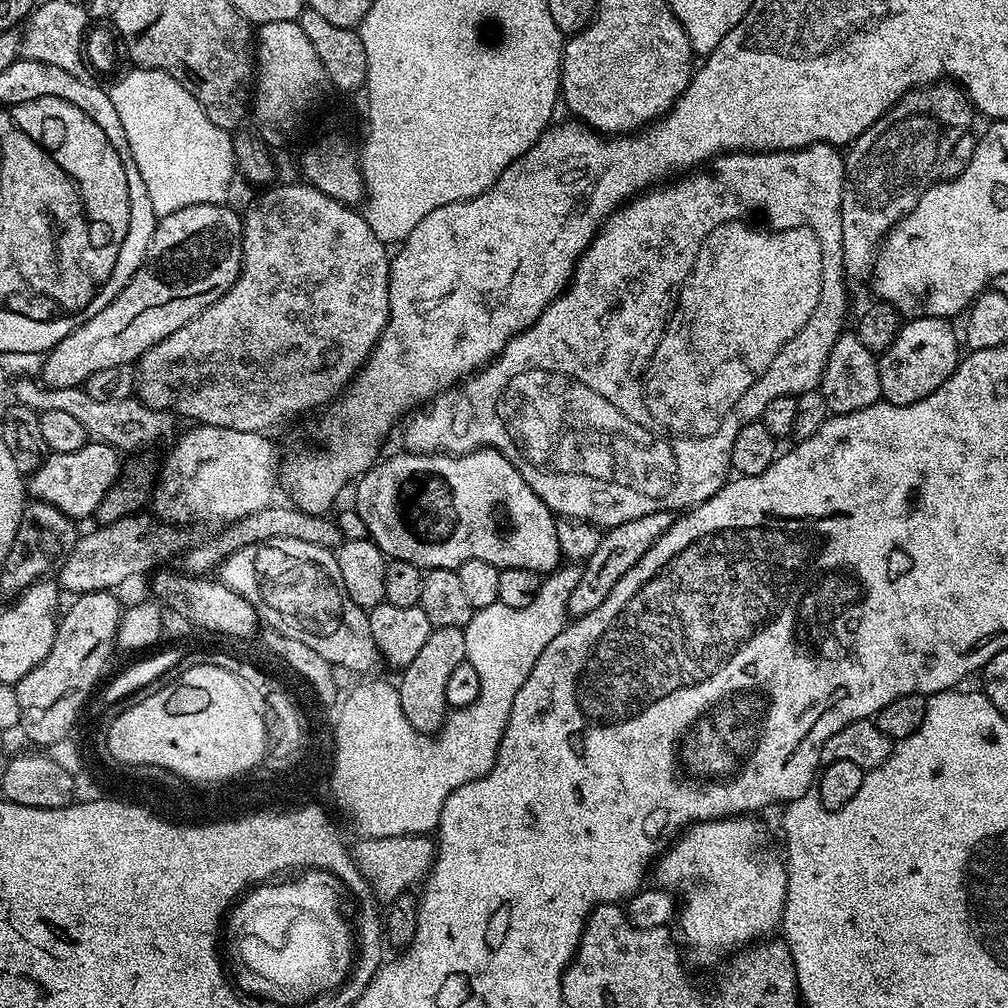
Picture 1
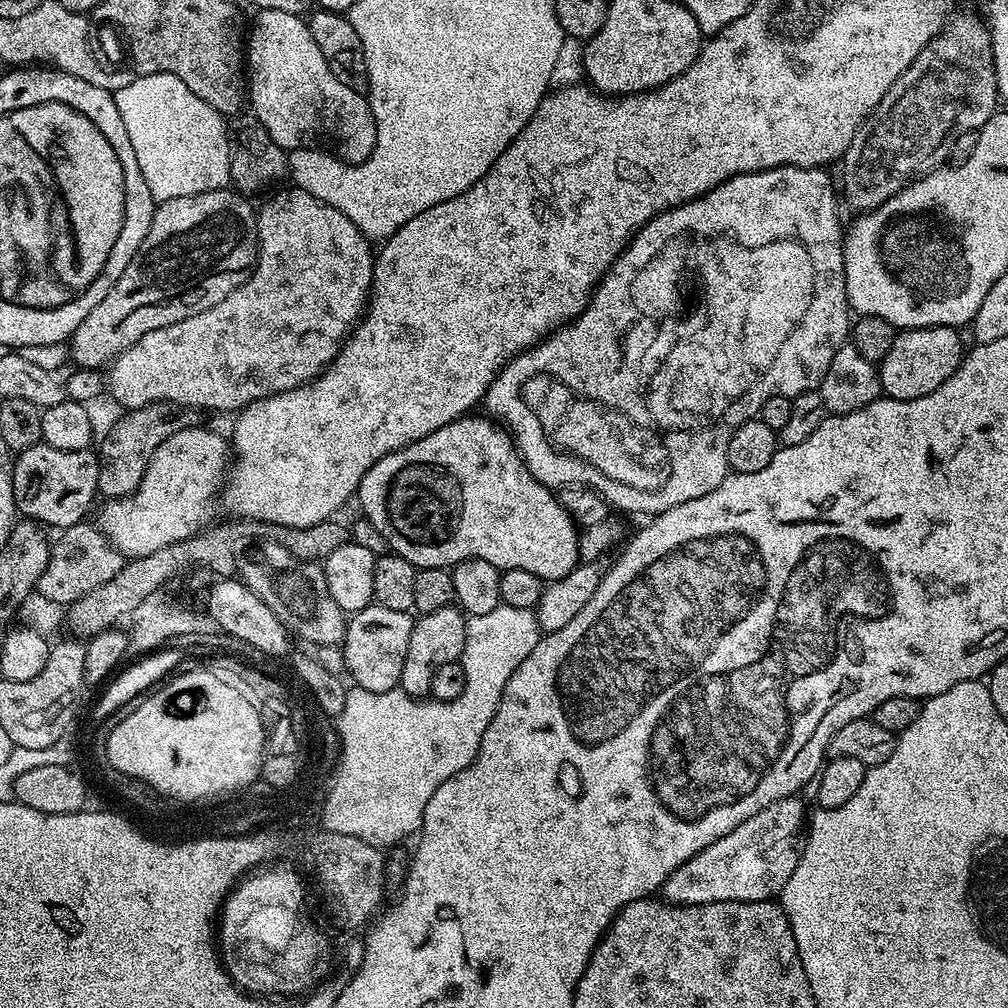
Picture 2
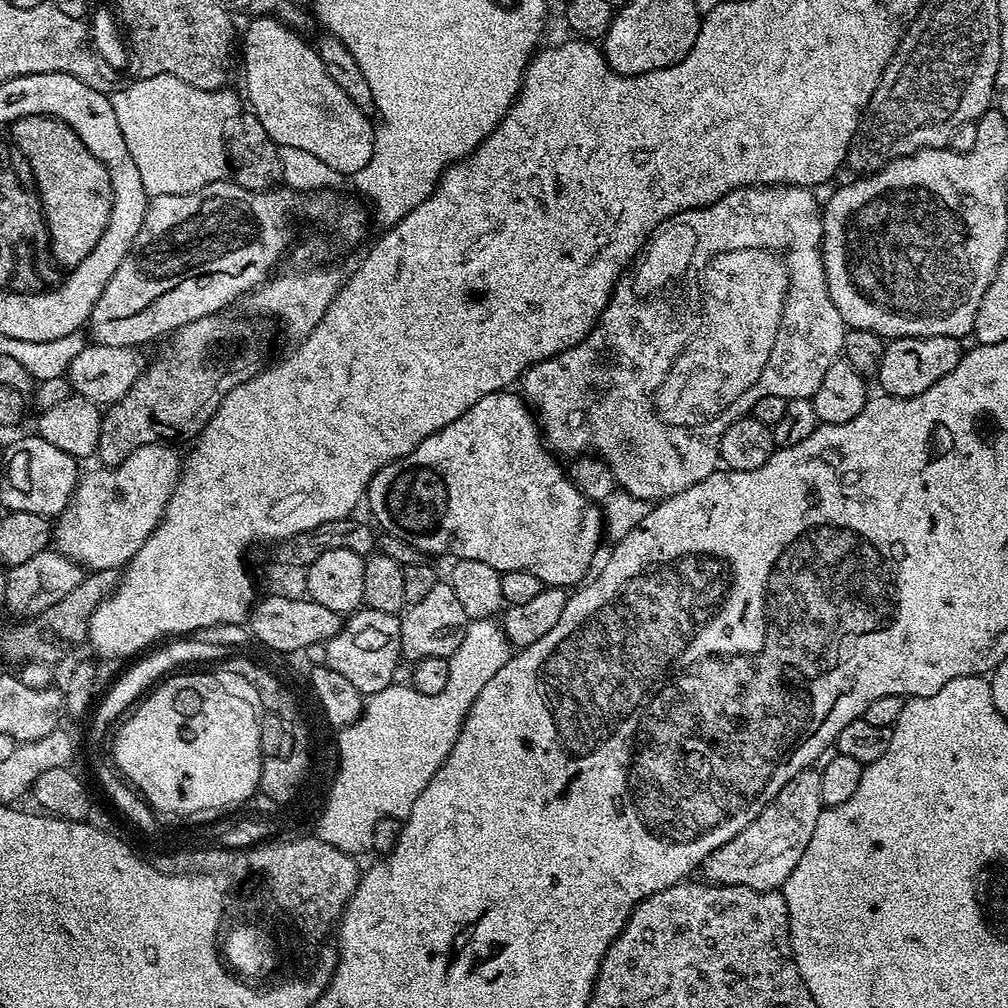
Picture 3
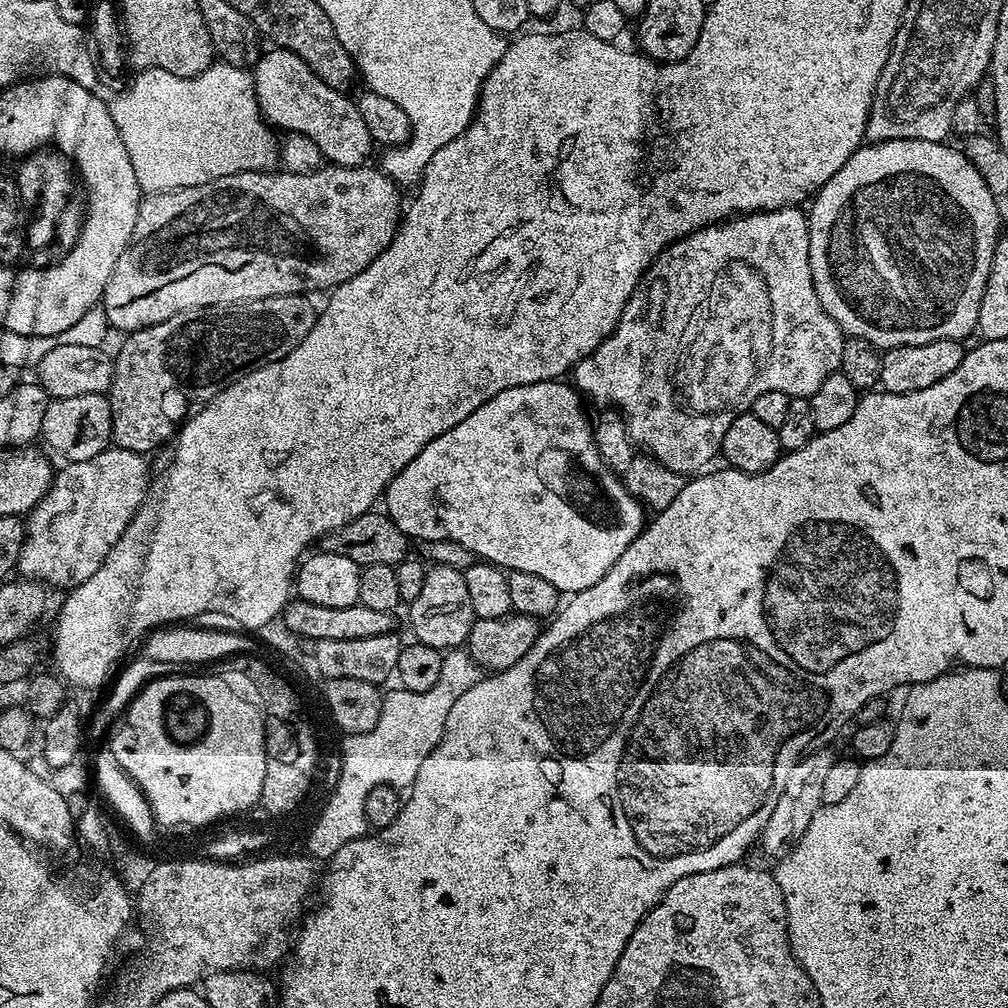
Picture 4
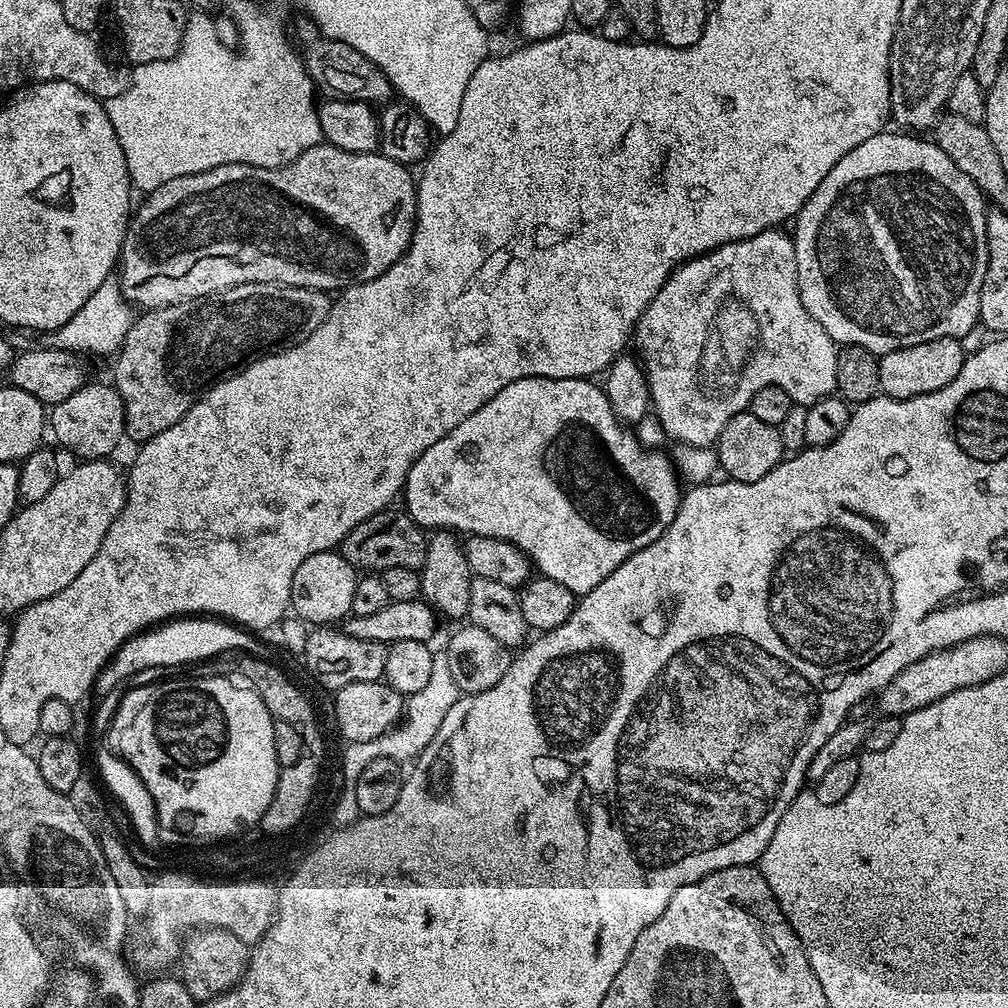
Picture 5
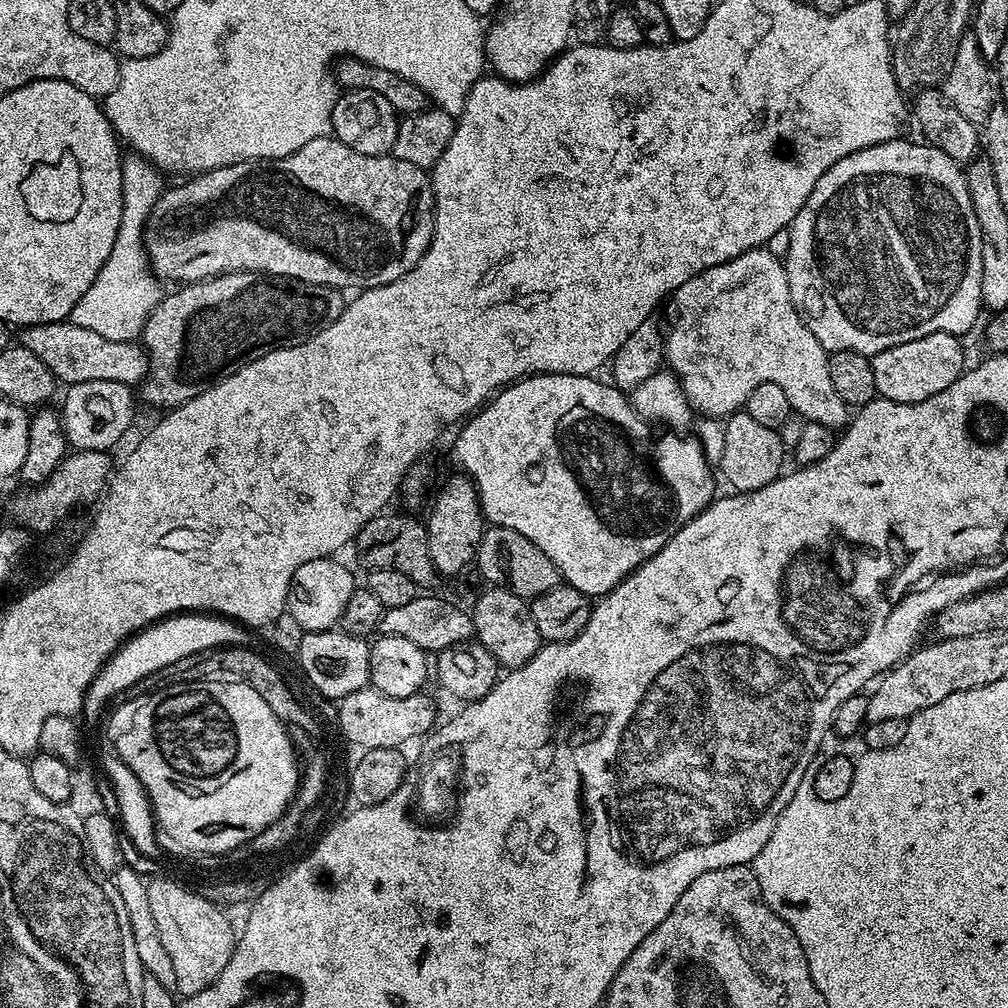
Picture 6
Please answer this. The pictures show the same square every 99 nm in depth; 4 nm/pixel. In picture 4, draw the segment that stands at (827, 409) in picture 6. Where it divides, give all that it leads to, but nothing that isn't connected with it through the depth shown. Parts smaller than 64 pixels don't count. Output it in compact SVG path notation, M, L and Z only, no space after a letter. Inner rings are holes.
M793 206L741 214L675 240L645 270L644 279L634 294L630 294L630 302L626 302L616 329L589 356L578 361L570 376L581 397L592 399L599 406L619 409L632 443L657 460L661 469L700 474L711 465L708 463L715 456L717 459L721 455L720 447L726 438L726 430L730 430L730 422L749 411L758 394L782 390L782 394L790 397L810 398L814 390L839 369L845 339L844 331L822 310L822 302L818 302L810 278L808 218L803 207ZM728 260L736 260L736 280L712 280L712 272L724 268ZM762 290L766 302L770 302L772 318L768 320L774 320L776 336L770 364L768 358L762 362L762 352L756 354L756 338L762 338ZM696 306L696 322L688 324L688 330L684 332L686 336L690 334L692 354L696 356L674 358L678 356L672 350L674 316L684 314L682 310L696 310Z

